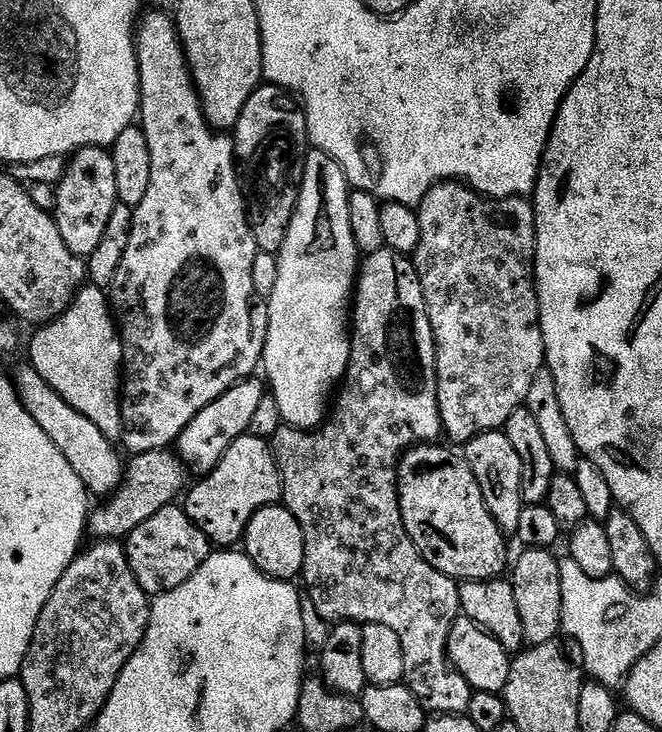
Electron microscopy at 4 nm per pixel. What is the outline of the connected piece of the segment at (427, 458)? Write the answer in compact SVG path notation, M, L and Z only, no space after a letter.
M420 442L404 453L398 469L400 517L404 520L404 529L413 540L423 545L429 553L432 551L431 555L445 569L451 570L457 577L468 576L464 578L472 582L487 582L499 577L503 573L500 571L508 564L508 548L504 545L506 534L486 506L480 483L467 455L459 447L448 447L452 448L439 448L436 442Z

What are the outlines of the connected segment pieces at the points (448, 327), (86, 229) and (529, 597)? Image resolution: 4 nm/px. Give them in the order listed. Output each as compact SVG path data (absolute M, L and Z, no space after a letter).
M460 182L437 184L424 195L418 205L418 222L420 218L420 248L424 251L424 268L422 264L422 284L430 297L430 315L432 330L436 334L436 379L440 381L440 422L443 431L448 432L449 441L457 445L467 445L481 432L500 430L508 419L525 407L530 386L534 386L536 377L541 375L540 368L546 364L544 330L540 325L540 293L536 286L536 209L524 198L496 198L492 208L464 208L463 192L465 185Z
M84 146L71 159L73 160L70 160L64 175L58 181L58 187L55 189L55 222L60 227L60 233L66 242L66 246L70 246L70 250L75 256L87 258L91 256L94 250L98 250L98 242L102 242L102 238L106 234L106 228L110 226L110 218L114 214L120 198L118 178L116 177L114 158L107 147Z
M528 546L523 549L524 553L520 556L520 561L516 564L516 573L510 576L510 583L517 593L517 601L520 610L520 622L524 626L524 638L529 645L547 644L557 639L556 635L561 635L562 625L564 622L564 599L562 598L562 578L560 577L560 560L552 552L547 552L547 547L544 546Z

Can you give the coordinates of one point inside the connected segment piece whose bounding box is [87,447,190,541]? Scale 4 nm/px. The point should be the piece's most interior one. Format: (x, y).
(153, 480)

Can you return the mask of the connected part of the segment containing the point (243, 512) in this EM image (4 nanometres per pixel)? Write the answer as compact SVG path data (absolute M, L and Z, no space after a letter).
M245 434L238 437L224 451L216 467L197 480L200 481L197 484L195 481L187 493L186 511L216 546L239 545L250 518L267 504L277 503L282 496L282 468L273 445L262 436Z

